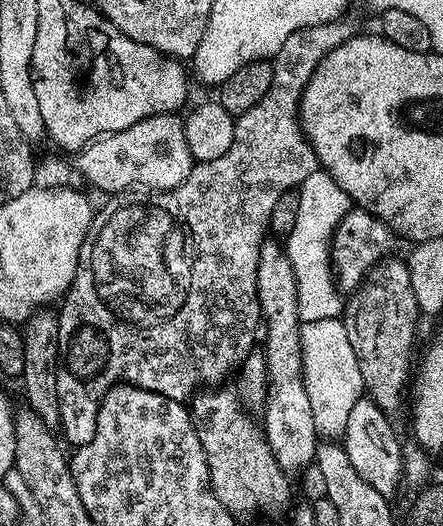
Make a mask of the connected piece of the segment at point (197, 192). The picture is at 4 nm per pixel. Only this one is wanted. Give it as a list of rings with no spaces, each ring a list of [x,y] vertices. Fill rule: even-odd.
[[[347,18],[333,20],[330,24],[317,24],[296,30],[280,46],[277,56],[273,57],[272,63],[274,73],[272,74],[272,86],[268,94],[252,110],[248,110],[243,116],[237,117],[234,122],[234,141],[228,150],[220,158],[203,160],[195,163],[190,169],[188,178],[180,186],[176,186],[171,192],[163,192],[159,195],[159,207],[178,208],[180,210],[180,198],[188,198],[188,204],[202,204],[202,218],[192,224],[190,228],[190,238],[192,238],[192,248],[182,248],[182,252],[134,252],[134,248],[86,248],[80,246],[80,258],[76,266],[76,274],[70,282],[70,288],[61,301],[62,310],[57,313],[59,320],[59,356],[58,356],[58,373],[56,374],[56,390],[59,398],[59,414],[61,416],[60,431],[66,435],[66,440],[73,446],[81,446],[92,442],[92,434],[96,430],[96,418],[98,417],[98,408],[102,404],[102,399],[106,397],[106,391],[113,388],[116,384],[135,384],[138,388],[143,388],[149,392],[160,394],[164,398],[173,400],[189,401],[199,390],[207,386],[217,385],[230,371],[237,369],[245,361],[255,347],[254,339],[260,336],[260,321],[263,319],[262,306],[258,303],[258,259],[260,250],[268,236],[270,228],[270,215],[272,210],[276,210],[276,202],[280,202],[280,194],[293,192],[297,190],[304,178],[308,174],[319,171],[320,165],[316,154],[312,150],[310,143],[306,141],[306,135],[302,133],[302,121],[298,118],[298,107],[302,101],[302,92],[308,86],[310,76],[320,66],[320,62],[326,54],[334,48],[336,44],[342,44],[355,35],[356,28]]]

